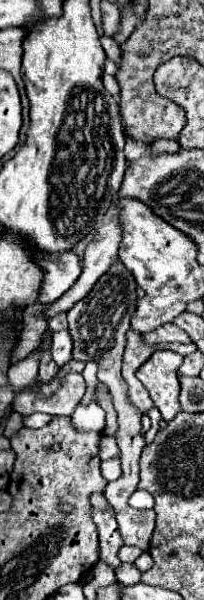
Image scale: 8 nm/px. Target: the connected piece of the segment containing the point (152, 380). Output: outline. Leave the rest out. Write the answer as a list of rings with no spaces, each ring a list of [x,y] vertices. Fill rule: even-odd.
[[[157,350],[137,370],[137,378],[149,390],[155,406],[161,410],[163,420],[171,420],[179,410],[179,376],[177,370],[183,356],[171,350]]]

